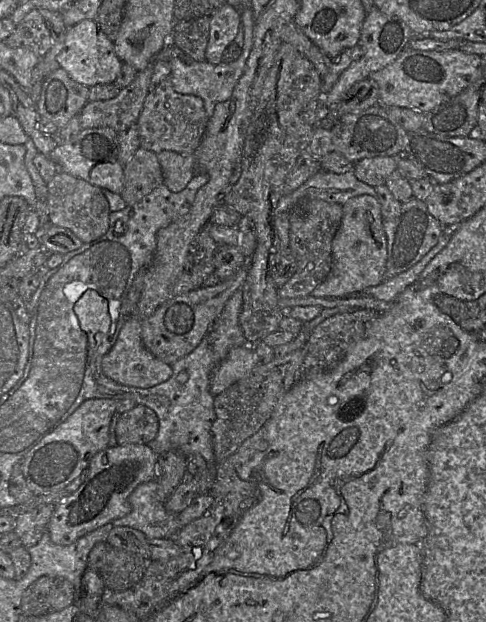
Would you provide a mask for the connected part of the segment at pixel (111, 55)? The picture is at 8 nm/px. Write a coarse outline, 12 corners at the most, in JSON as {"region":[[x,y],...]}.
{"region":[[94,20],[67,29],[56,59],[87,87],[114,84],[122,66]]}

